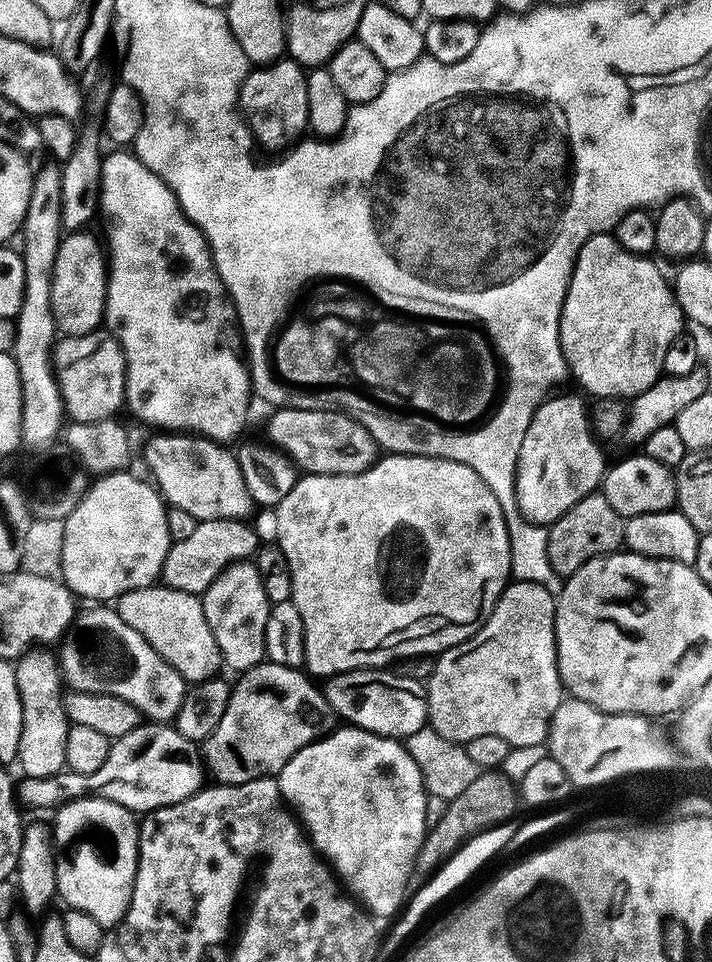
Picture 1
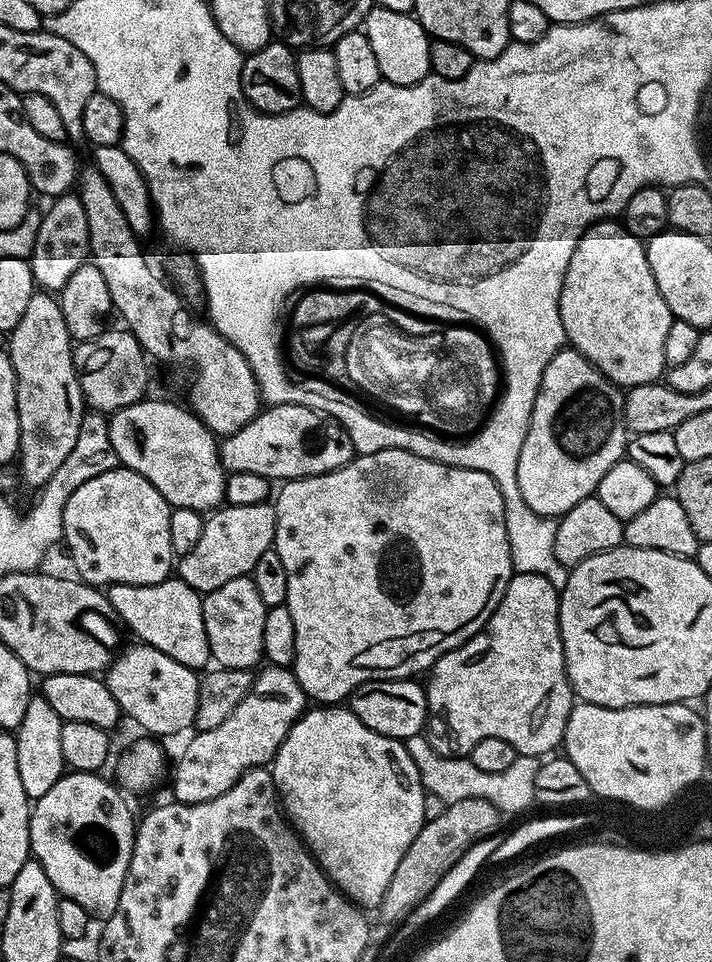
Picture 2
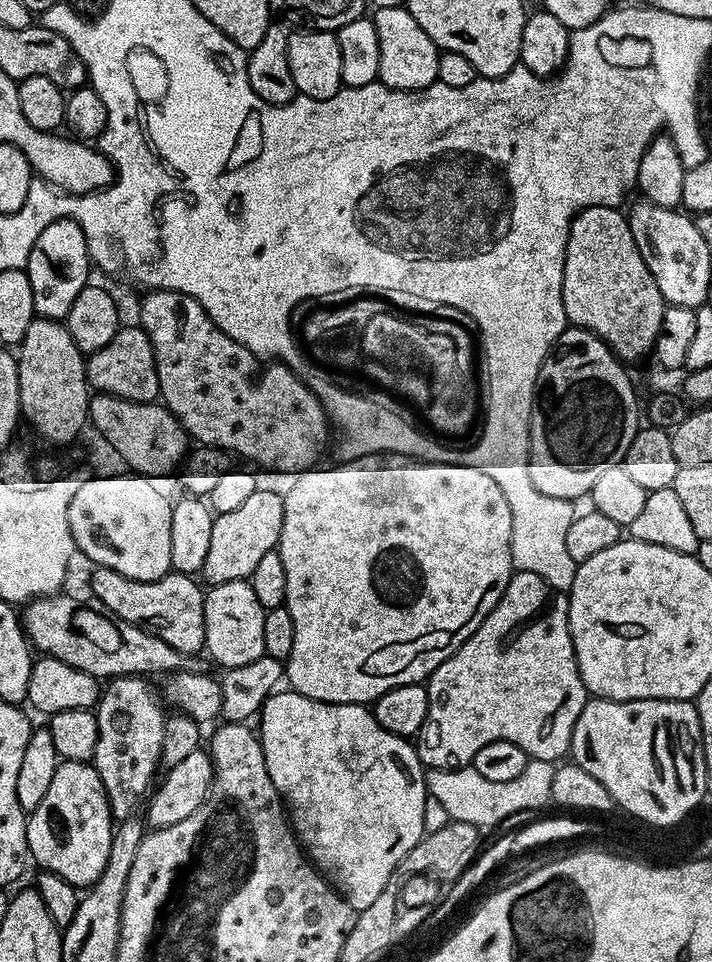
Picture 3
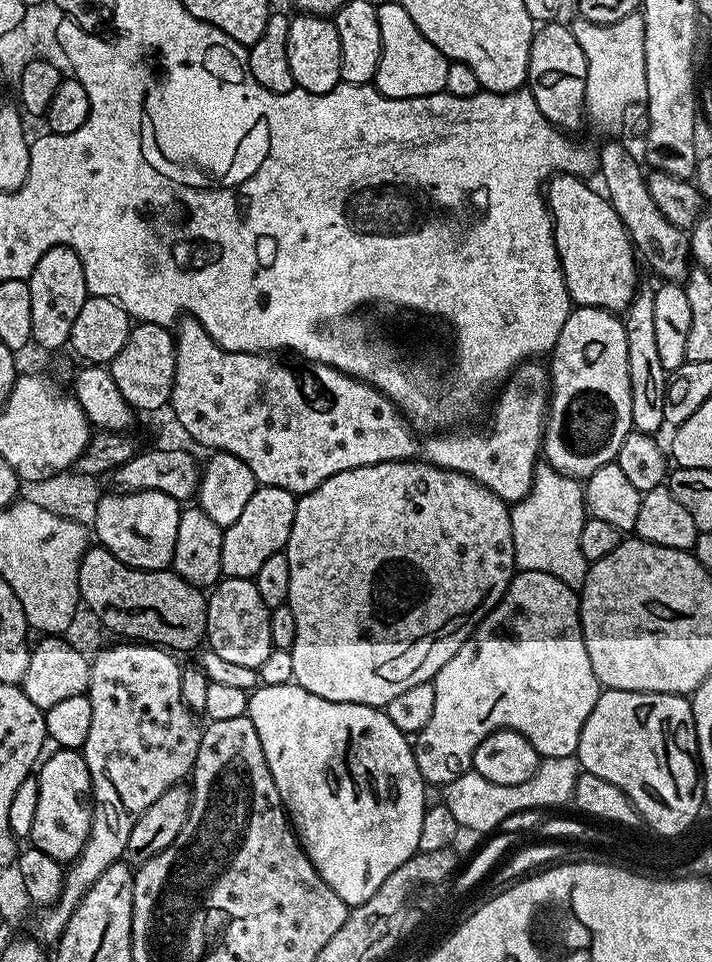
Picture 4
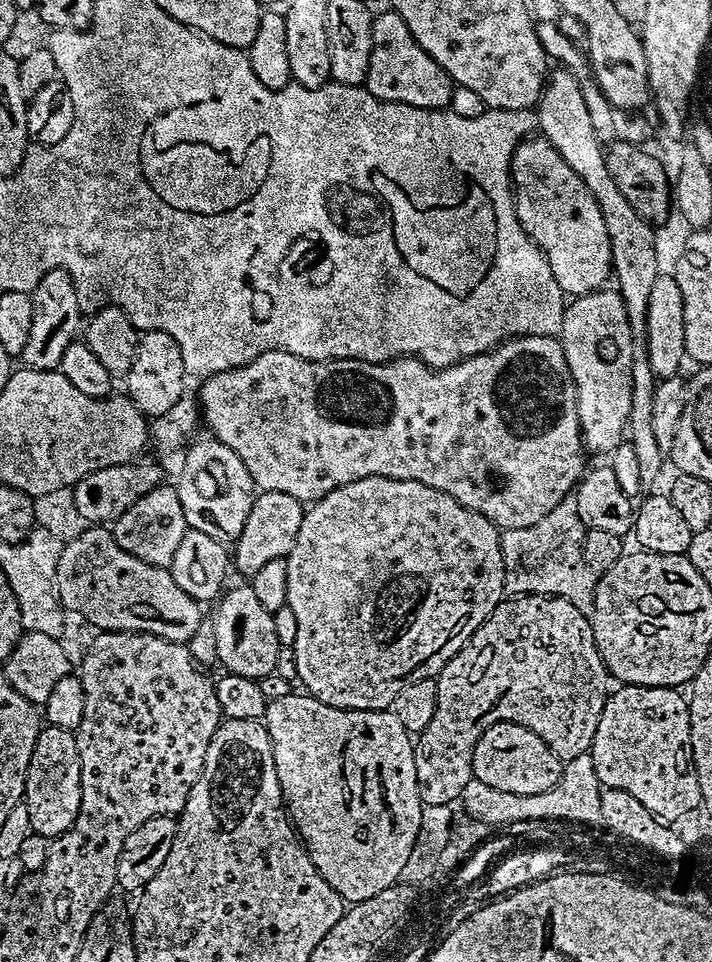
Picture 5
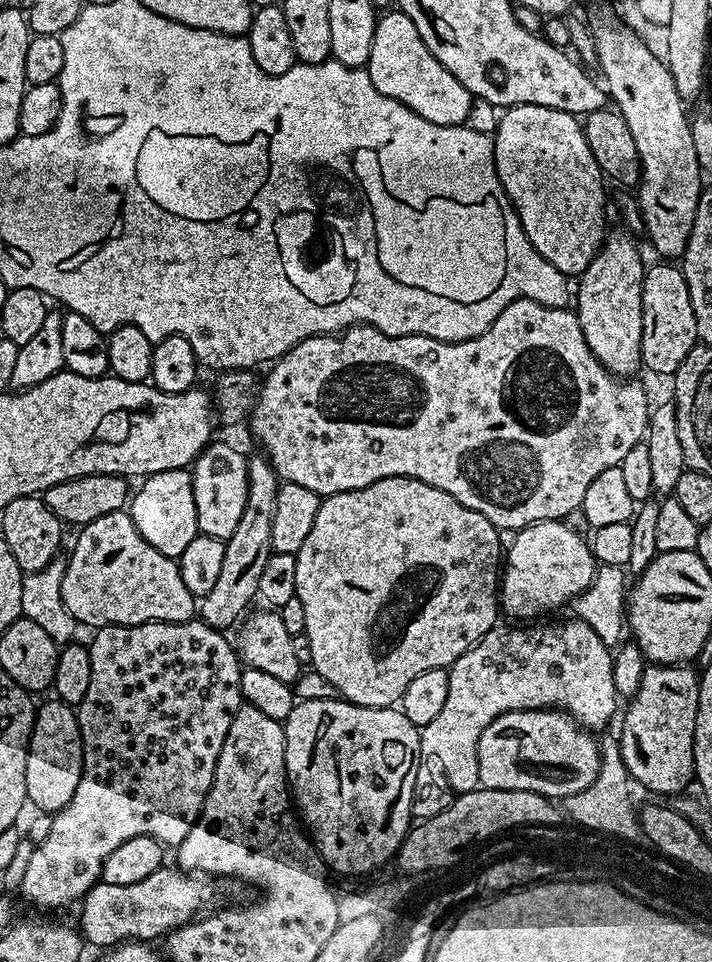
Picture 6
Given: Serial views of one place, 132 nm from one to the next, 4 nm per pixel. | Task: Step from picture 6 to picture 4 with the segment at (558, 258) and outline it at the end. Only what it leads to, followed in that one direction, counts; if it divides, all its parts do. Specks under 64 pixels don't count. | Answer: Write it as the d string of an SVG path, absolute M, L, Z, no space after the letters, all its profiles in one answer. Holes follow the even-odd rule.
M557 174L547 181L546 184L546 203L548 206L548 215L552 218L552 233L554 234L554 242L556 243L556 249L558 250L558 258L560 259L560 265L562 266L562 274L564 275L564 281L566 282L566 290L568 296L572 299L573 305L581 308L605 308L608 312L614 312L617 314L623 314L628 311L632 306L632 299L636 297L636 290L638 287L638 281L636 281L636 264L638 265L638 253L635 248L632 247L632 238L629 236L627 230L624 228L622 218L618 218L618 214L612 209L612 203L609 202L608 197L596 192L590 185L584 184L585 182L579 176L573 176L571 174Z

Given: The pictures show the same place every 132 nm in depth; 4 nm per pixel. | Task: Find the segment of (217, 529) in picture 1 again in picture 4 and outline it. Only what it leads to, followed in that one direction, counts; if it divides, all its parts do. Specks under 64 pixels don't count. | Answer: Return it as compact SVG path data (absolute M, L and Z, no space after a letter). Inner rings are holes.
M257 487L256 493L246 502L242 515L224 529L222 538L222 573L227 578L251 580L267 560L284 552L290 538L290 526L294 526L294 510L297 497L281 488Z

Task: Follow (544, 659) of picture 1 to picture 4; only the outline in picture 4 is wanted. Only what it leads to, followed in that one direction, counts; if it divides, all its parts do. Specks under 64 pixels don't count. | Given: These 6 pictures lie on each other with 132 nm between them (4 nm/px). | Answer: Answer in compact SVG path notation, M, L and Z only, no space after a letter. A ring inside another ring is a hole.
M542 570L517 571L512 581L508 583L508 589L504 591L502 598L488 611L486 618L476 627L472 637L460 647L458 654L454 654L454 658L450 658L450 662L446 662L446 666L438 670L431 683L434 686L434 711L430 714L430 722L426 722L426 726L414 740L418 770L425 782L439 786L454 782L454 778L458 778L472 768L474 750L478 750L480 743L491 732L501 730L522 734L543 759L575 756L578 750L578 738L582 738L582 726L586 726L586 718L590 718L590 710L594 710L594 702L598 702L602 691L602 685L594 674L594 666L590 666L590 654L586 654L584 631L580 625L580 598L577 589L566 586L566 582L554 578L554 574L542 574Z

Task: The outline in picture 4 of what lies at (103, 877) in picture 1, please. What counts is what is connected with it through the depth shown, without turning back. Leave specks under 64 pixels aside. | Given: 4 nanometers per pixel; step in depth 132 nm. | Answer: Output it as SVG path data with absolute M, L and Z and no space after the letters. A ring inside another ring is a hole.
M62 748L53 751L48 761L45 759L38 768L38 810L34 810L34 826L32 827L31 843L38 850L50 854L50 858L61 862L71 862L84 848L88 841L90 826L92 825L92 779L90 770L84 761L83 751L74 748Z

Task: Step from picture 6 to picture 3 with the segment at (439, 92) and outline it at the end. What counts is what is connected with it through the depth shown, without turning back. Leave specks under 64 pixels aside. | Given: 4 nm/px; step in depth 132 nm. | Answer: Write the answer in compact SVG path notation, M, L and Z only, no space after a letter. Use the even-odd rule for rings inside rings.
M407 7L377 8L371 19L378 30L379 83L403 92L416 92L437 83L441 49L436 47L430 34L418 26L414 14L410 14Z

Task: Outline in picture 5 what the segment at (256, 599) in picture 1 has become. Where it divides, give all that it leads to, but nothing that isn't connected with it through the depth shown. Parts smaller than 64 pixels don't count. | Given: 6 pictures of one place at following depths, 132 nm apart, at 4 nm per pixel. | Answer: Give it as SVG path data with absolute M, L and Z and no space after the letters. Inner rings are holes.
M240 582L237 588L229 587L219 597L214 617L214 634L218 637L217 661L225 664L227 671L233 676L245 676L259 681L260 676L272 676L278 662L278 650L282 645L278 642L278 634L274 630L272 613L258 602L258 594L254 594L251 583Z

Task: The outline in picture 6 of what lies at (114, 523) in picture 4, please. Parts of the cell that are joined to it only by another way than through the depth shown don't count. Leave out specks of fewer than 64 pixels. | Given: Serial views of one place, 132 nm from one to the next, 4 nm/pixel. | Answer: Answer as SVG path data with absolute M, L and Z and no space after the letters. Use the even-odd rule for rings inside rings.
M188 468L166 470L147 477L130 500L130 515L138 534L163 556L179 558L198 534L192 474Z

